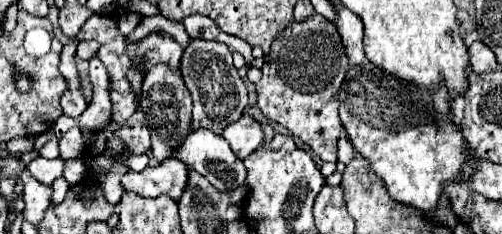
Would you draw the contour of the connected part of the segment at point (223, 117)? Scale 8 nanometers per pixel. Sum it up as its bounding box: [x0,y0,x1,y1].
[181,38,247,136]

